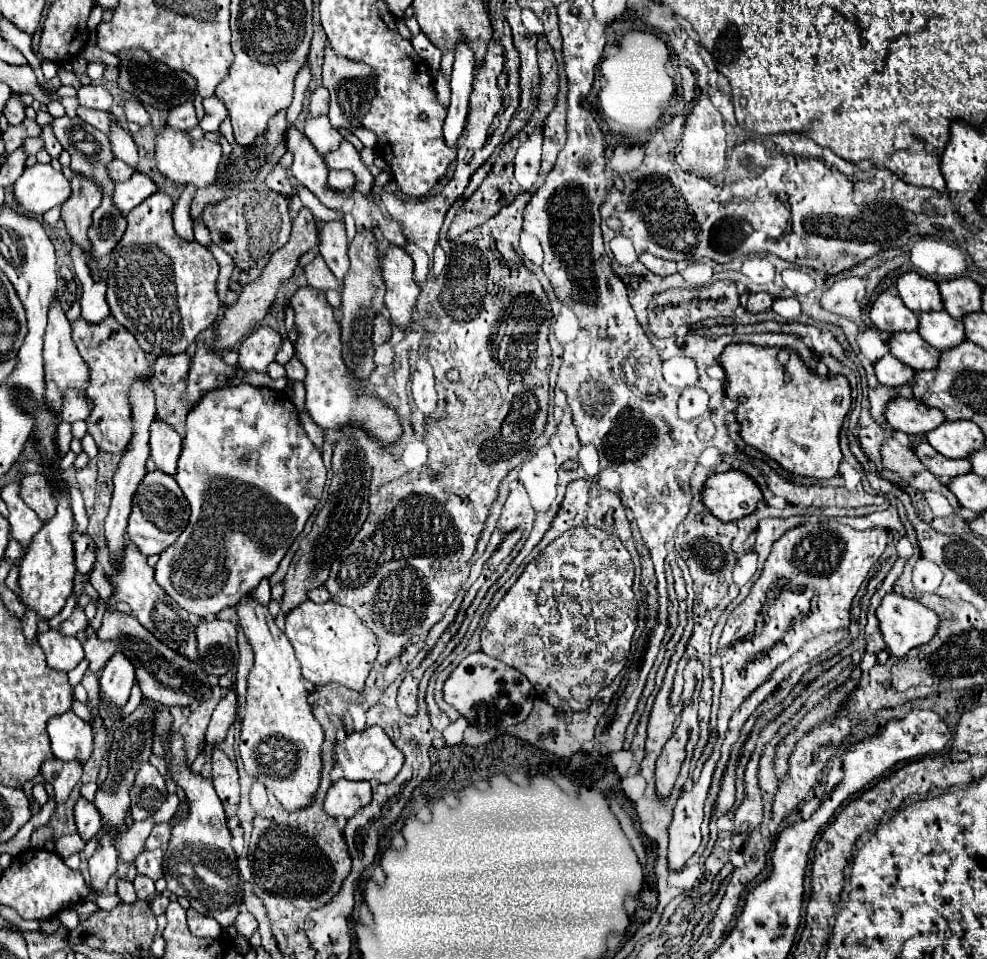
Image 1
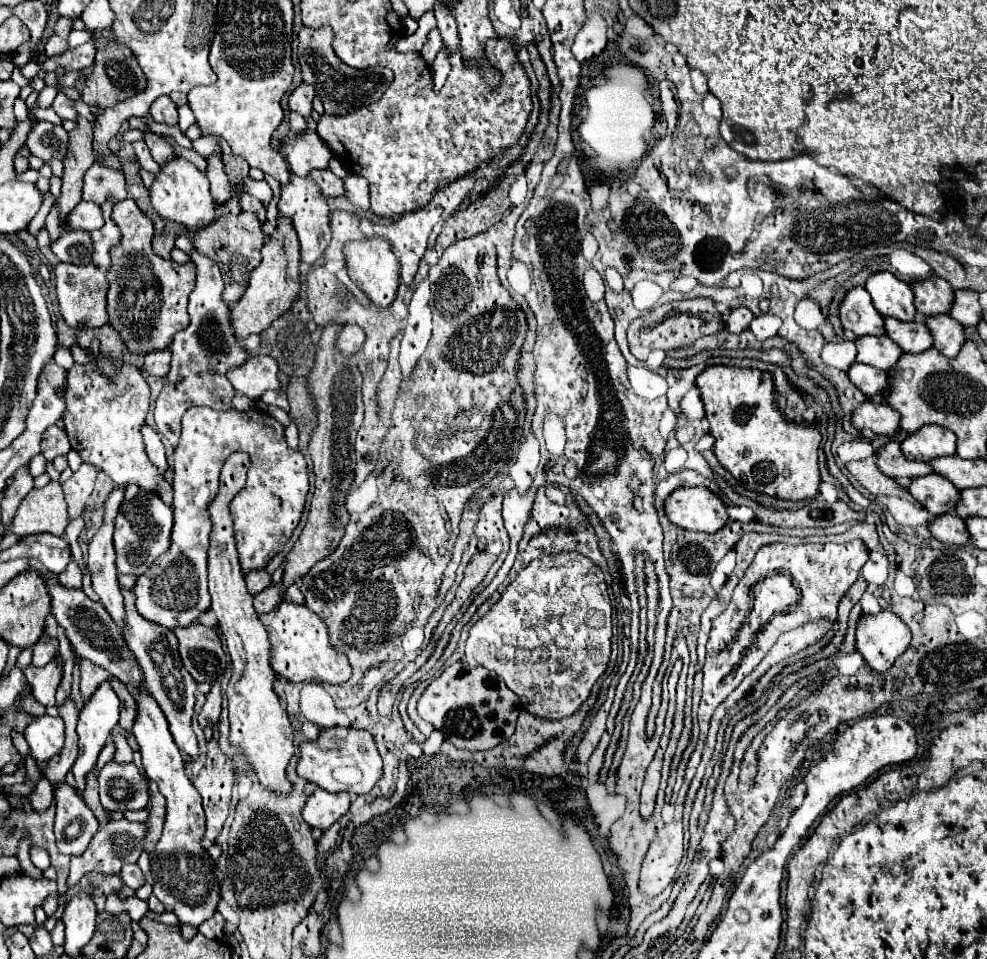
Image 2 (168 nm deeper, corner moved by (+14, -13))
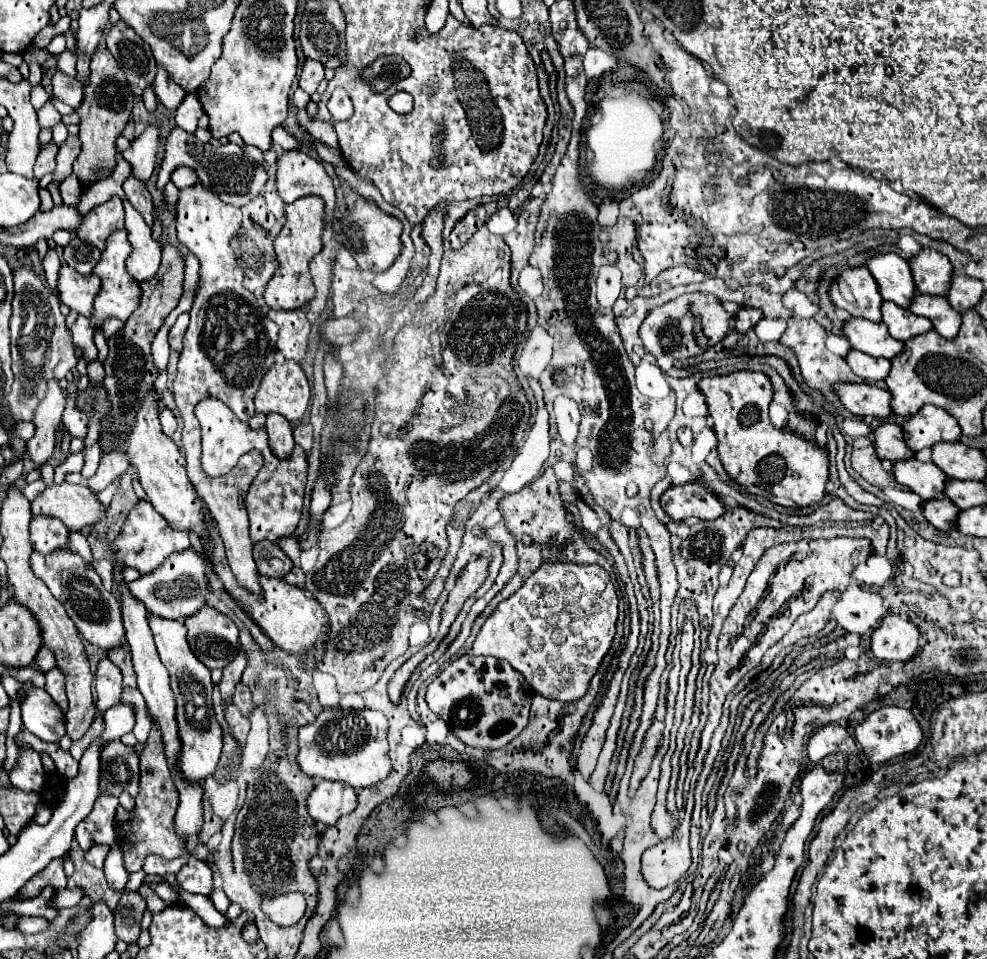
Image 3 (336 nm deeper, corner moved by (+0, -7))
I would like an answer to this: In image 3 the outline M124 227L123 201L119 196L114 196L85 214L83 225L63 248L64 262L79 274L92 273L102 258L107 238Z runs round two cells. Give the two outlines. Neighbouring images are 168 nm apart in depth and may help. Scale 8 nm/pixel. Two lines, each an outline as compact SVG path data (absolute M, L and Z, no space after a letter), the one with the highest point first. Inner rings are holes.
M119 196L110 198L85 214L83 225L75 233L78 238L96 245L104 251L106 240L112 232L125 227L125 210Z
M75 234L63 248L63 252L64 262L83 275L92 273L92 269L102 258L102 251L96 245L78 238Z

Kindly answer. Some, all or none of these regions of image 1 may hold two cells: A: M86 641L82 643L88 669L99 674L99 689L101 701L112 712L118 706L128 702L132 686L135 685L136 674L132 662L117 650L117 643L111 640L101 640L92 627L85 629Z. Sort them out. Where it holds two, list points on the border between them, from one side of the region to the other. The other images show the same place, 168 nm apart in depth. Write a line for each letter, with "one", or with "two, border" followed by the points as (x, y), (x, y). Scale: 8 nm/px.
A: two, border (116, 649), (106, 662), (97, 673)

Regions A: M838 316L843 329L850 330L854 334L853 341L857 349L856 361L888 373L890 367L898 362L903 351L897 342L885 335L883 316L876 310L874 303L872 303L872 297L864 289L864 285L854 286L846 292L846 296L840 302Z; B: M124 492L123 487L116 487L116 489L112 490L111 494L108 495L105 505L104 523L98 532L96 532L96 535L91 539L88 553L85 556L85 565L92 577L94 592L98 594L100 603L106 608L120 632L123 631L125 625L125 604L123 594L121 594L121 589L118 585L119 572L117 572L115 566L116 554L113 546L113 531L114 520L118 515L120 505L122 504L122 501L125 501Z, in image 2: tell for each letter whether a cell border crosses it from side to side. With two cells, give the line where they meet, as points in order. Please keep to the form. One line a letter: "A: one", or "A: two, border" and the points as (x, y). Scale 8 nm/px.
A: two, border (884, 335), (865, 334), (854, 337)
B: one

